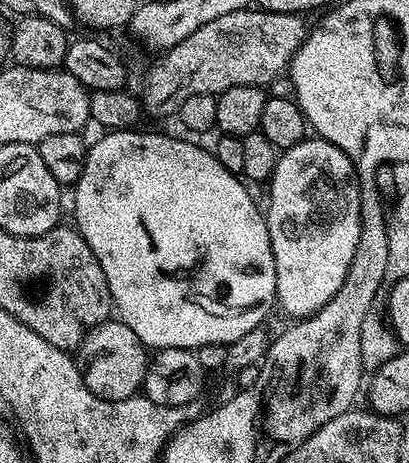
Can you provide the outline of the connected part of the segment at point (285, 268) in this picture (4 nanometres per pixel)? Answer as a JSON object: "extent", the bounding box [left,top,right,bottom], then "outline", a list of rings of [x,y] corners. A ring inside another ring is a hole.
{"extent":[265,137,354,321],"outline":[[[308,137],[303,142],[286,148],[280,154],[275,173],[269,180],[271,187],[271,204],[265,207],[265,218],[271,248],[273,249],[273,261],[277,269],[277,289],[275,298],[278,306],[284,307],[292,316],[292,320],[298,321],[317,313],[341,289],[341,281],[345,281],[345,273],[349,269],[349,261],[353,257],[354,242],[339,239],[331,239],[331,231],[326,227],[331,215],[323,211],[327,207],[327,199],[339,195],[347,187],[347,179],[343,176],[345,160],[341,149],[332,143],[324,143],[318,137]]]}

